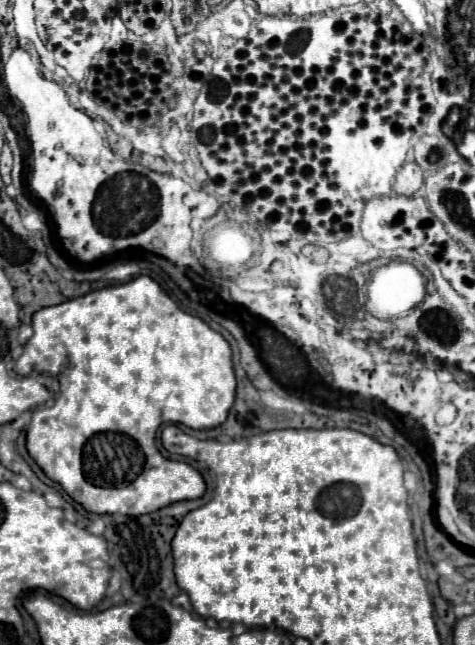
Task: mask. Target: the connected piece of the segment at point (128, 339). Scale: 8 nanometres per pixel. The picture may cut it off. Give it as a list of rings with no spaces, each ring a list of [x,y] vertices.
[[[147,275],[133,277],[127,283],[113,285],[113,287],[103,287],[99,291],[91,291],[83,297],[53,305],[53,307],[43,307],[33,315],[33,337],[23,345],[21,357],[15,361],[15,373],[27,373],[27,371],[39,371],[39,349],[63,349],[63,369],[59,373],[59,383],[61,383],[61,397],[55,399],[55,405],[45,407],[45,409],[35,409],[33,419],[27,429],[27,451],[33,457],[33,461],[43,469],[43,473],[59,483],[67,495],[77,501],[85,511],[89,513],[119,513],[119,515],[143,515],[143,513],[153,513],[161,507],[167,507],[177,501],[185,499],[197,499],[205,493],[205,481],[197,469],[191,465],[171,460],[163,457],[159,449],[155,447],[155,433],[161,423],[181,423],[193,430],[213,429],[221,425],[227,419],[227,411],[233,405],[235,399],[235,373],[233,373],[233,363],[231,363],[231,347],[223,339],[221,333],[213,331],[205,321],[199,317],[193,317],[185,311],[181,311],[175,301],[159,287],[157,281],[153,281]]]

